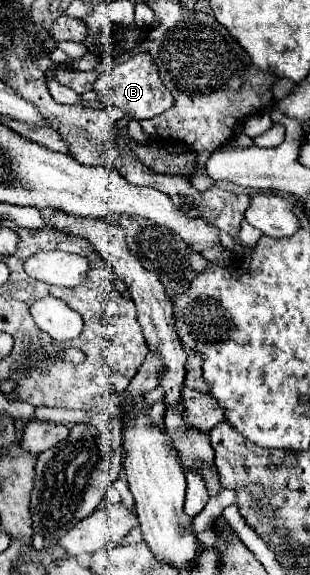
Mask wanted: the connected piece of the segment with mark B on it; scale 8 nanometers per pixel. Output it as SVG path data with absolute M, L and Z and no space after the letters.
M133 49L118 57L115 64L118 63L120 65L114 65L112 69L104 71L98 77L98 81L93 84L93 90L98 93L98 99L102 101L103 109L112 109L112 113L116 109L118 117L121 117L120 119L127 117L129 120L134 119L137 121L140 121L140 119L154 119L154 117L162 115L164 111L172 109L174 97L164 87L164 83L160 79L160 73L158 73L158 67L154 65L148 51L134 51Z

